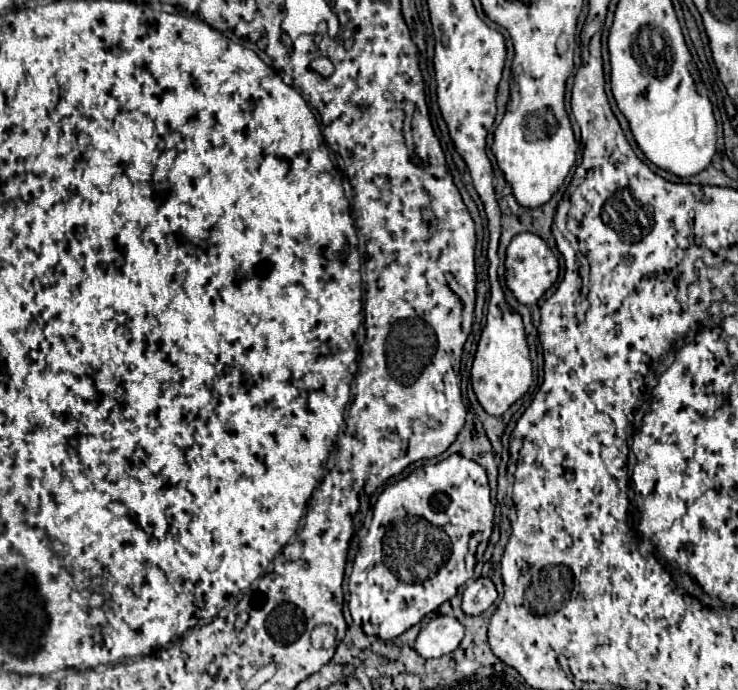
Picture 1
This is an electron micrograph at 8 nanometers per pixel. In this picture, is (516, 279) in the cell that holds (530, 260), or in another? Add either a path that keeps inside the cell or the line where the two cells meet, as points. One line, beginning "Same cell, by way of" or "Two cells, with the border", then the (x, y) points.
Same cell, by way of (526, 275)

